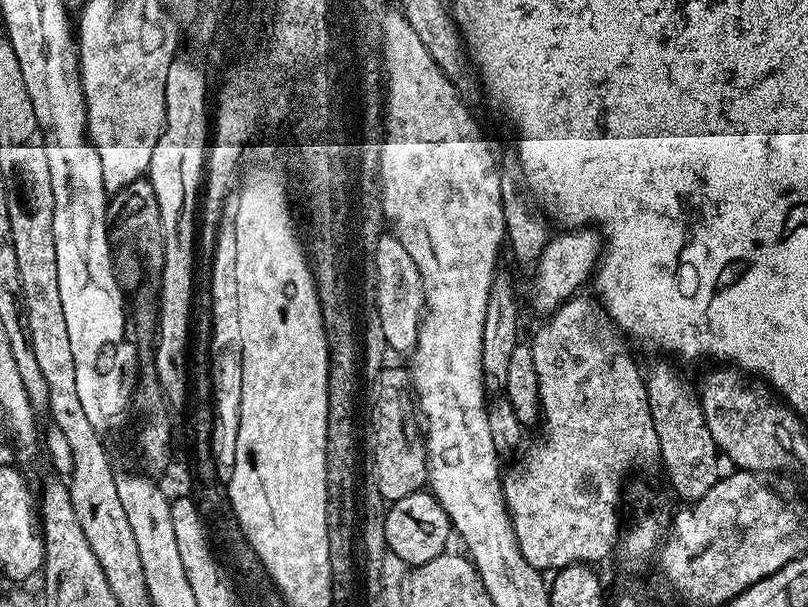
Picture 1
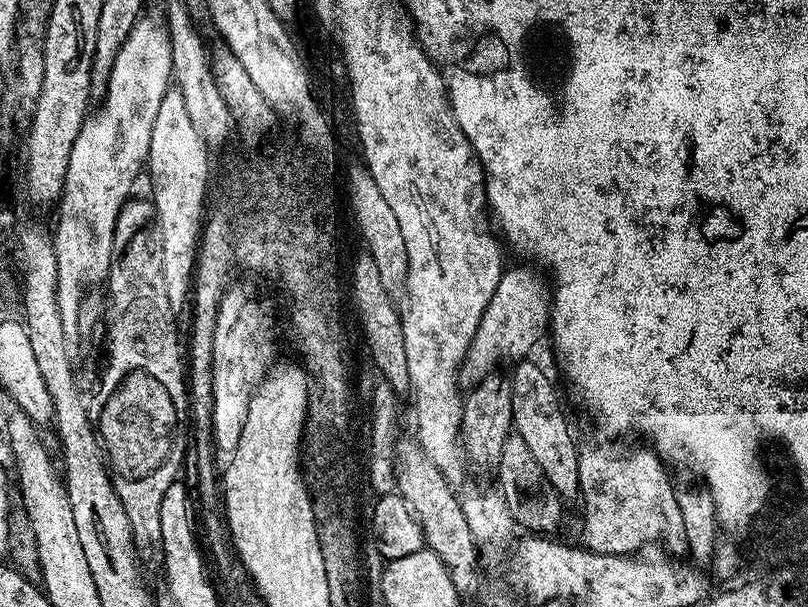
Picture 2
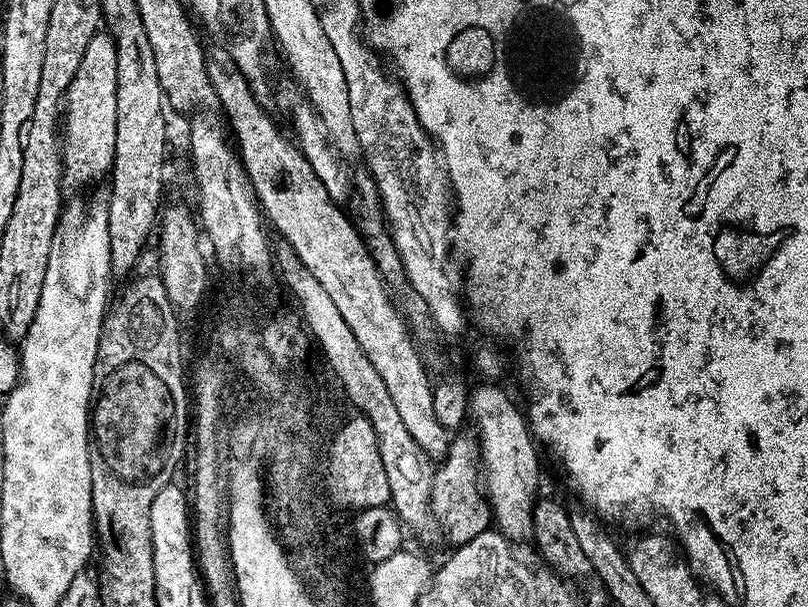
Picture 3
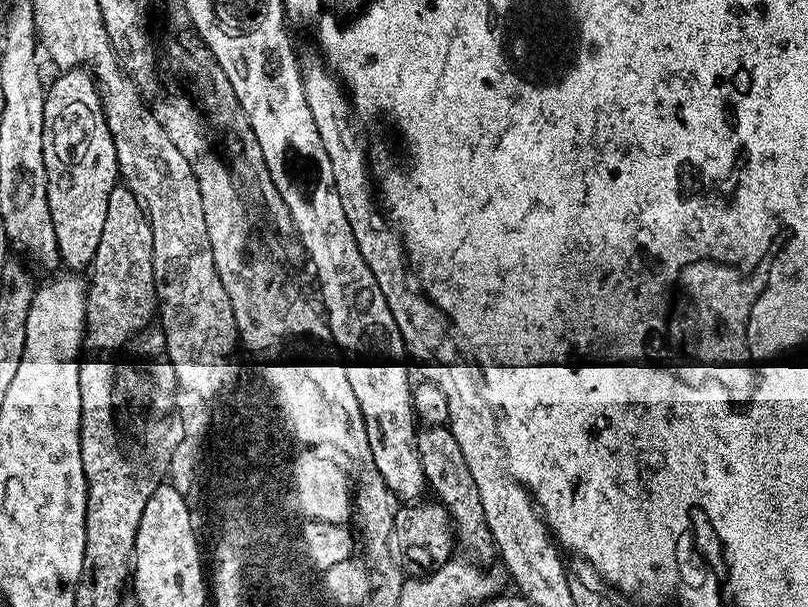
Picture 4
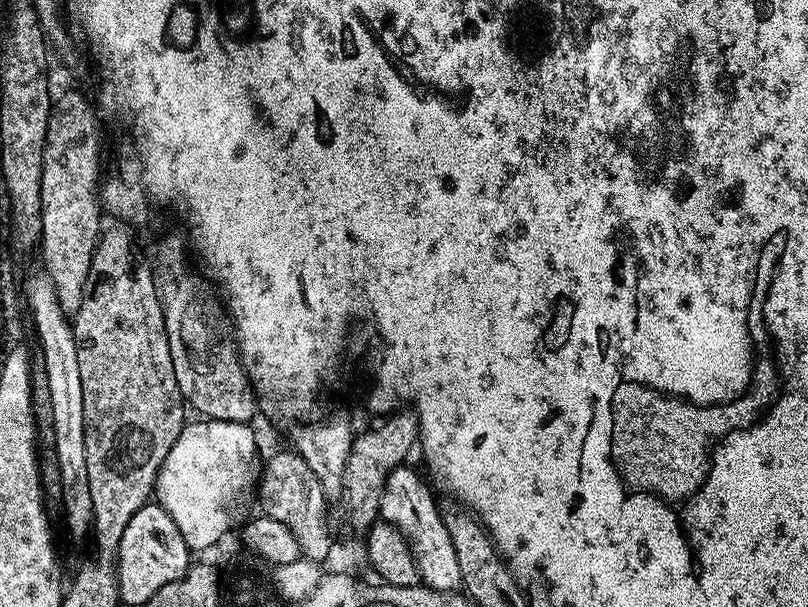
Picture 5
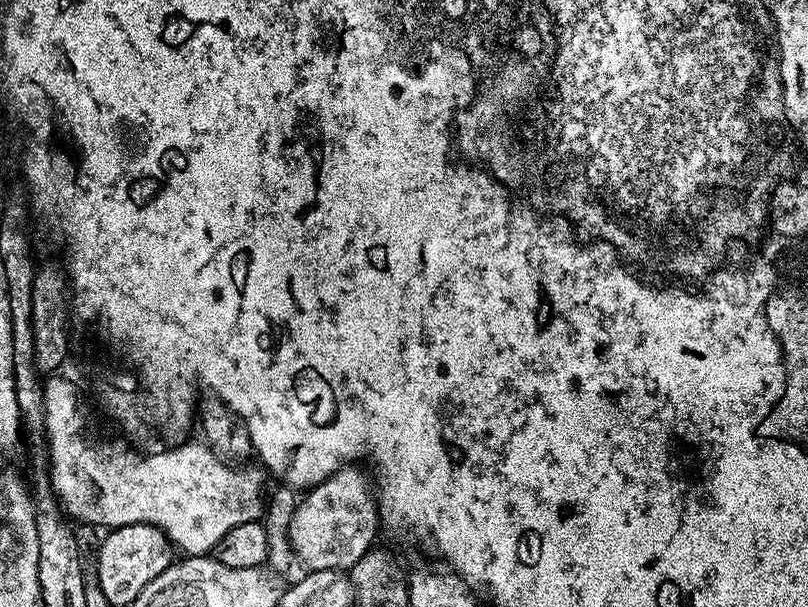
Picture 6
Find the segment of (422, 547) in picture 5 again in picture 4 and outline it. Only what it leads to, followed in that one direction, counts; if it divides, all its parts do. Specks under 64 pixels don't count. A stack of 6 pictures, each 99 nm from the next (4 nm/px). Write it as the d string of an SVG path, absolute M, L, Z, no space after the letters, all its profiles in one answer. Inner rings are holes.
M380 358L353 367L352 374L352 391L363 414L371 456L385 486L401 503L409 504L421 499L428 487L415 443L418 421L414 415L413 385L407 366L394 358ZM384 368L388 368L388 384L384 384Z

